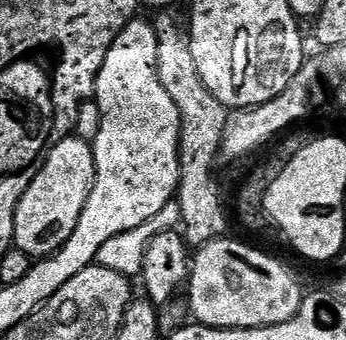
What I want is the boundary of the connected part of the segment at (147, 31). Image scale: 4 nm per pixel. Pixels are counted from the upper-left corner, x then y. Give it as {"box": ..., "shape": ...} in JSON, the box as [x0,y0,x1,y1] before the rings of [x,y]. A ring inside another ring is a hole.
{"box":[62,19,182,262],"shape":[[[150,19],[131,20],[117,34],[95,80],[93,98],[100,112],[99,133],[93,139],[95,185],[77,230],[73,230],[62,250],[64,257],[83,260],[79,262],[97,261],[97,250],[109,238],[149,222],[161,206],[176,199],[179,190],[182,120],[157,74],[157,34]]]}

